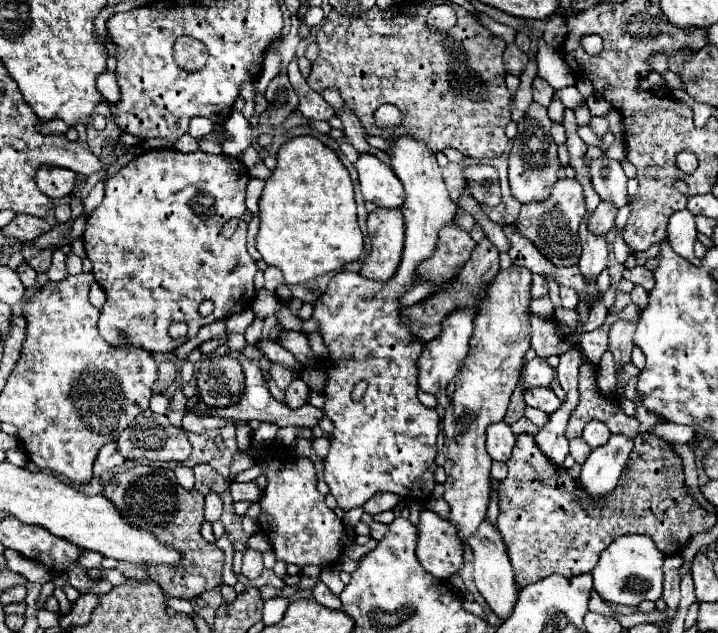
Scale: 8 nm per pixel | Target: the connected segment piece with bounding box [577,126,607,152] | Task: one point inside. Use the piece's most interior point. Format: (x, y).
(587, 135)

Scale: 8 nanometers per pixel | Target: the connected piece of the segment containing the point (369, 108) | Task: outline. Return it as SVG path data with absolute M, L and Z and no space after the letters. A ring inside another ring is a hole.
M400 1L400 3L394 3L390 9L386 9L386 11L382 11L382 9L378 9L376 5L372 7L372 9L368 9L364 15L360 15L360 17L344 17L344 15L340 15L336 9L332 9L330 11L330 15L324 19L324 25L318 29L318 33L316 33L316 43L318 43L318 49L320 49L320 53L318 53L318 57L316 57L316 61L312 63L312 71L310 71L310 75L308 75L308 85L316 91L316 93L322 93L324 89L336 89L336 91L340 91L340 97L344 99L344 103L348 105L348 109L350 111L354 111L354 115L362 121L362 125L364 125L364 129L366 129L366 133L368 135L380 135L380 133L374 133L374 111L382 105L382 103L394 103L398 109L402 109L402 113L404 113L404 123L398 127L398 129L394 129L394 131L390 131L390 133L382 133L382 137L386 137L386 139L390 139L390 137L414 137L414 139L418 139L418 141L422 141L430 151L444 151L444 149L448 149L448 147L452 147L452 149L458 149L458 151L462 151L464 155L468 155L468 157L478 157L478 159L484 159L484 157L500 157L504 151L506 151L506 147L508 147L508 137L506 137L506 133L504 133L504 129L506 129L506 125L512 121L510 119L510 99L512 99L512 95L508 93L508 89L506 89L506 85L504 85L504 65L502 65L502 53L504 53L504 47L506 47L506 43L502 41L502 39L498 39L498 37L492 37L492 33L488 31L488 29L484 29L466 9L462 9L460 5L454 5L454 9L456 9L456 15L458 15L458 21L456 21L456 25L454 25L454 29L450 29L448 33L438 33L438 31L428 31L426 29L426 15L428 15L428 9L432 7L434 3L424 3L424 5L410 5L408 1Z

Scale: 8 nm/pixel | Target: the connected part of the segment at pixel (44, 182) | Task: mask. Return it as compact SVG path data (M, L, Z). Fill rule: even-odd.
M42 167L36 171L36 185L38 189L56 199L56 197L64 197L64 195L70 195L72 187L74 187L74 175L70 169L64 169L64 167Z

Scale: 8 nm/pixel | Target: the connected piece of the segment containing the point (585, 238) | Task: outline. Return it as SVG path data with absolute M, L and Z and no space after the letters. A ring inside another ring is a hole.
M588 215L584 217L584 221L580 225L582 257L578 261L578 267L580 267L580 273L586 281L594 281L606 269L608 251L606 251L606 239L604 237L596 237L596 235L586 231L586 219L588 219Z

